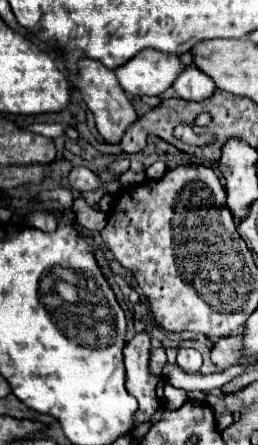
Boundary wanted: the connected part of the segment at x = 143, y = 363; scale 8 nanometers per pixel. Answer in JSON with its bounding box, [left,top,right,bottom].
[124,333,164,423]

